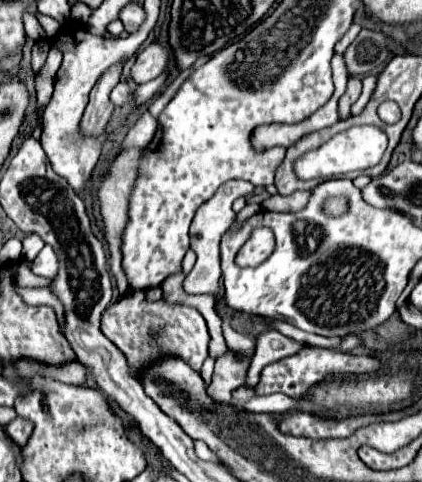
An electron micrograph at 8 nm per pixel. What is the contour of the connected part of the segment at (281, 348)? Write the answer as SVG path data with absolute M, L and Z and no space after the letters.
M265 331L263 335L259 335L257 351L255 351L249 367L247 386L255 387L257 385L260 380L261 369L265 365L269 365L271 361L279 361L283 357L295 355L305 347L307 347L305 343L297 343L297 341L281 335L279 331Z

